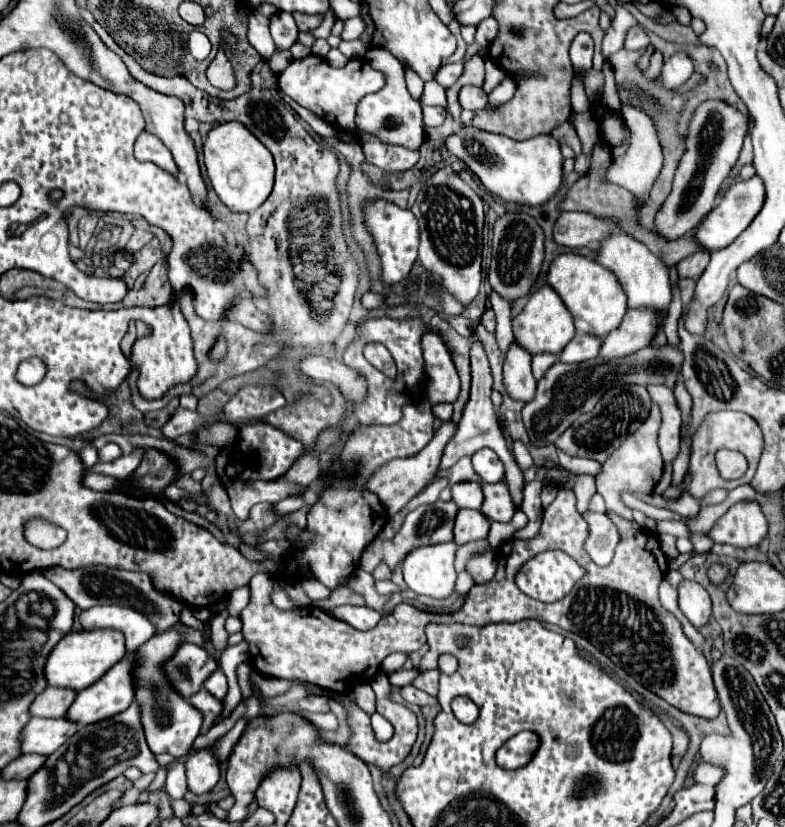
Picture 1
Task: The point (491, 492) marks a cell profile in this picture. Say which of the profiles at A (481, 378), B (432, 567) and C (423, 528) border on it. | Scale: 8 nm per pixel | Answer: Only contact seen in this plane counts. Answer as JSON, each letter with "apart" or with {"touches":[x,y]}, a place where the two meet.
{"A":{"touches":[510,491]},"B":"apart","C":"apart"}

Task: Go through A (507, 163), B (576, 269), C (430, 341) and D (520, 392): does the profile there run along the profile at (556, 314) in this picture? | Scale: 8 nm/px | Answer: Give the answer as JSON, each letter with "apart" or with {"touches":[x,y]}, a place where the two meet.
{"A":"apart","B":{"touches":[564,305]},"C":"apart","D":{"touches":[523,347]}}

